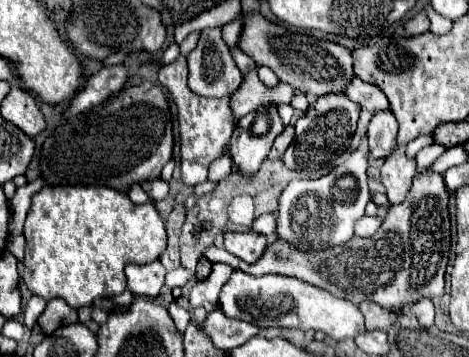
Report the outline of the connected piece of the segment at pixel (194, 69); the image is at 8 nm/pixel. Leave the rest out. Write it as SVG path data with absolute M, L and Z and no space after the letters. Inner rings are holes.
M203 29L201 39L197 47L187 55L187 65L189 65L189 87L201 95L201 97L227 97L231 95L237 85L243 81L243 73L235 65L229 47L221 39L221 29Z

